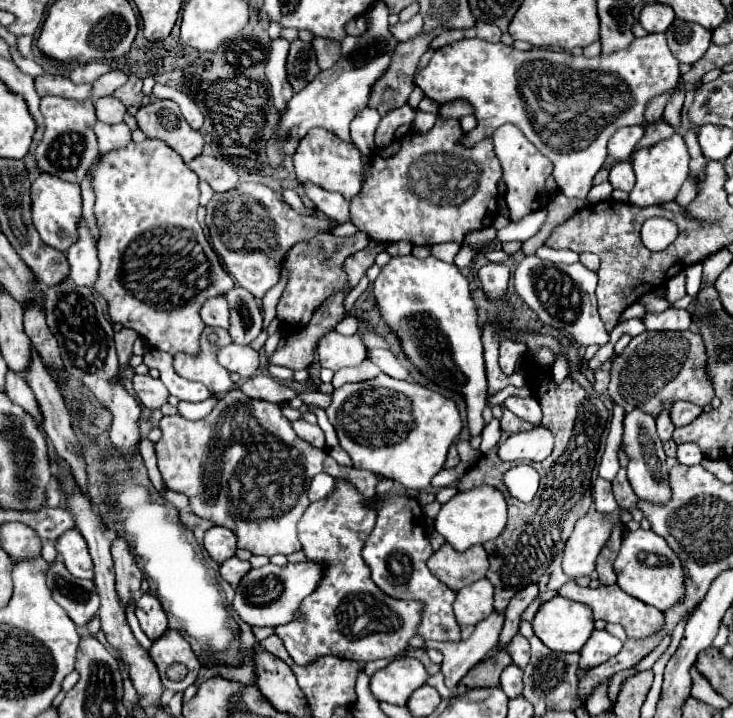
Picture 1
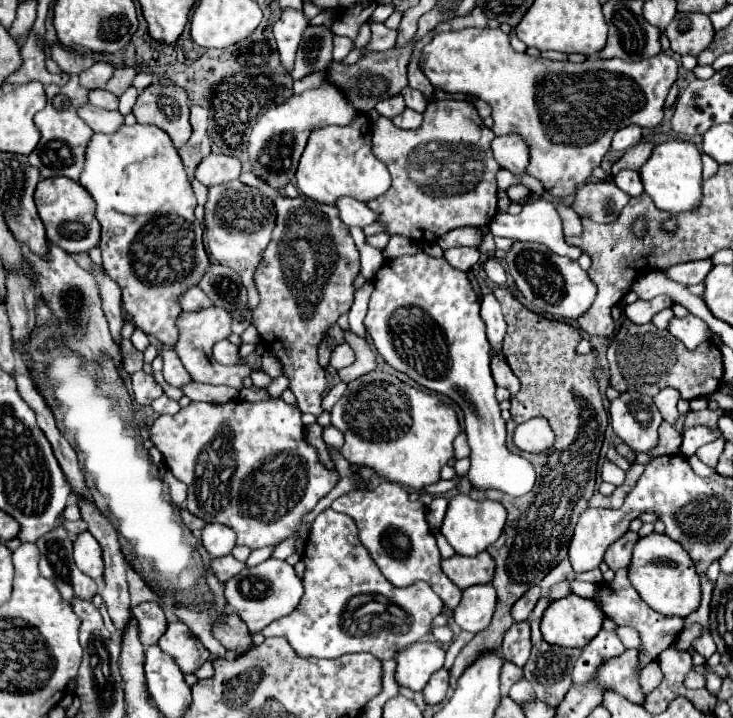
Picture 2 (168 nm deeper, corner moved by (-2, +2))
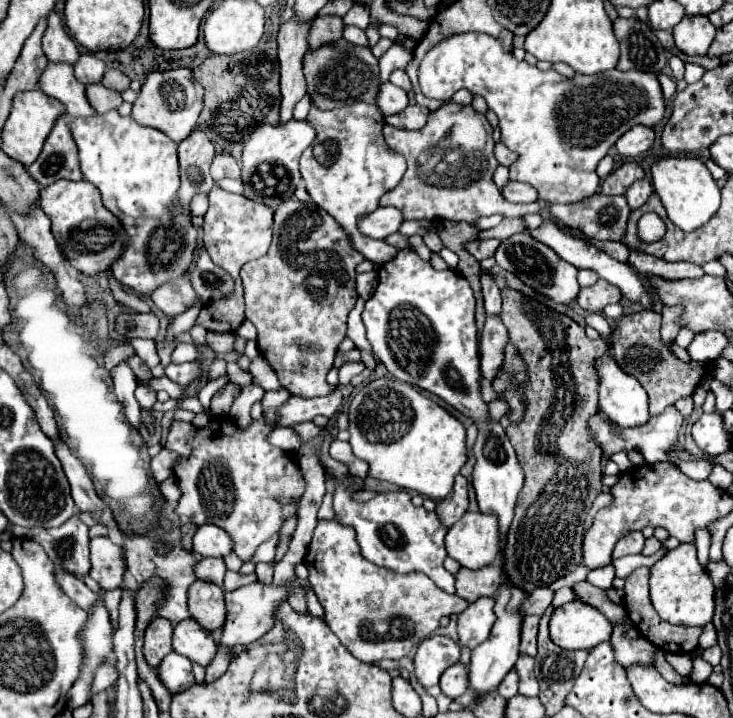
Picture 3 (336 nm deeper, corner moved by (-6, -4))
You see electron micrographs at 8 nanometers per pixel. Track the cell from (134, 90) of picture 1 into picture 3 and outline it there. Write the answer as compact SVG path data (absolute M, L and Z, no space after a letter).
M107 70L105 74L103 74L103 80L101 80L101 84L103 86L107 86L107 88L111 88L111 90L117 90L117 92L123 92L123 90L127 90L129 88L129 78L121 72L121 70Z

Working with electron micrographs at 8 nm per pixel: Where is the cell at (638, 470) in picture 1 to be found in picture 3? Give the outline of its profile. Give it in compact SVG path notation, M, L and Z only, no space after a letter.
M613 356L595 358L599 378L599 406L619 426L639 426L649 420L647 392L637 378L625 374Z

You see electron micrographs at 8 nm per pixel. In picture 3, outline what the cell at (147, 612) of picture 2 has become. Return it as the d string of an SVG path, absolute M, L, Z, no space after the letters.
M159 616L147 626L143 650L145 650L145 660L153 672L157 672L161 660L173 650L171 640L173 640L173 626L169 620Z

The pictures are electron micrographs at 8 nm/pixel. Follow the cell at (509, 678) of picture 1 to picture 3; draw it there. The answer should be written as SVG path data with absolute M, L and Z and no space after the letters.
M511 670L511 672L503 678L503 682L497 686L499 696L503 696L503 698L513 698L513 696L517 694L517 682L519 682L519 676L515 674L515 670Z

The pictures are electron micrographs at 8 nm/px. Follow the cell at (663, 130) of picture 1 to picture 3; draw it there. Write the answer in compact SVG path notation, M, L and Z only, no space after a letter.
M625 162L621 164L617 170L613 170L601 184L599 188L599 194L607 194L607 196L613 196L613 194L625 194L627 188L641 180L645 176L643 168L639 162Z

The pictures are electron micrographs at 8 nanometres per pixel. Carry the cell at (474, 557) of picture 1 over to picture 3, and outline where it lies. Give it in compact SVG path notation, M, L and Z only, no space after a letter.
M493 564L479 568L479 570L467 570L461 568L455 576L455 586L457 594L465 598L467 602L475 602L477 598L483 596L495 596L499 586L501 586L501 570Z

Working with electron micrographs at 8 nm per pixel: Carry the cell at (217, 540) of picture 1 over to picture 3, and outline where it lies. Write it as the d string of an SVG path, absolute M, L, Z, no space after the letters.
M213 524L199 526L193 536L193 552L197 552L199 556L223 558L231 552L231 548L233 548L233 542L229 534L223 528Z

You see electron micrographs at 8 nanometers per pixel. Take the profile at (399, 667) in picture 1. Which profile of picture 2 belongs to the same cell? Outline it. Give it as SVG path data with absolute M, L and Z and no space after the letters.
M417 642L397 656L395 680L399 686L421 692L433 672L443 668L445 652L435 642Z

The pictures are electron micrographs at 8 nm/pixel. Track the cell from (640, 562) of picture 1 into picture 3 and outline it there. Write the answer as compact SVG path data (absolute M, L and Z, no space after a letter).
M681 544L679 548L665 554L651 568L649 586L651 586L653 608L663 620L683 626L705 626L711 622L715 612L715 586L709 574L699 564L697 550L693 544Z

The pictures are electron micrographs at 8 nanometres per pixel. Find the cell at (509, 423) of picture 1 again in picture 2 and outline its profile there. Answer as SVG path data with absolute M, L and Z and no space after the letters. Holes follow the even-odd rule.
M497 288L493 294L501 304L507 322L503 354L507 358L509 368L523 384L519 396L511 396L511 418L506 423L506 445L511 452L531 460L537 470L537 482L535 488L521 498L513 498L497 490L471 488L474 500L497 500L507 508L509 516L501 538L487 548L487 552L495 560L495 578L491 584L497 590L497 608L493 620L485 630L475 634L475 638L459 652L451 668L451 688L457 686L457 680L461 678L465 668L469 668L481 654L501 650L503 636L513 624L509 616L511 606L531 586L539 584L563 558L567 558L567 548L577 518L589 506L589 500L595 492L597 458L609 422L595 378L597 354L589 352L587 356L579 356L575 352L575 346L581 342L581 332L565 322L547 320L527 310L525 306L521 306L521 302L513 296L509 288ZM537 414L545 416L551 422L551 428L557 438L551 452L551 464L547 460L547 454L519 452L511 440L515 426Z

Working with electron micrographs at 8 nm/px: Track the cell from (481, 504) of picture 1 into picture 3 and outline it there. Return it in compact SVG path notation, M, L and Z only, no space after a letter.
M465 512L465 516L455 522L445 536L447 556L469 570L493 564L499 552L497 526L497 518L481 512Z

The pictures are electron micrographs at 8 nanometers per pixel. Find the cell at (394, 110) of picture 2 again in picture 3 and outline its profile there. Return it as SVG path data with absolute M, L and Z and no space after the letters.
M385 82L379 86L379 92L377 92L377 104L379 108L383 110L383 116L391 116L391 114L397 114L401 108L407 106L407 92L397 88L395 84L391 82Z

